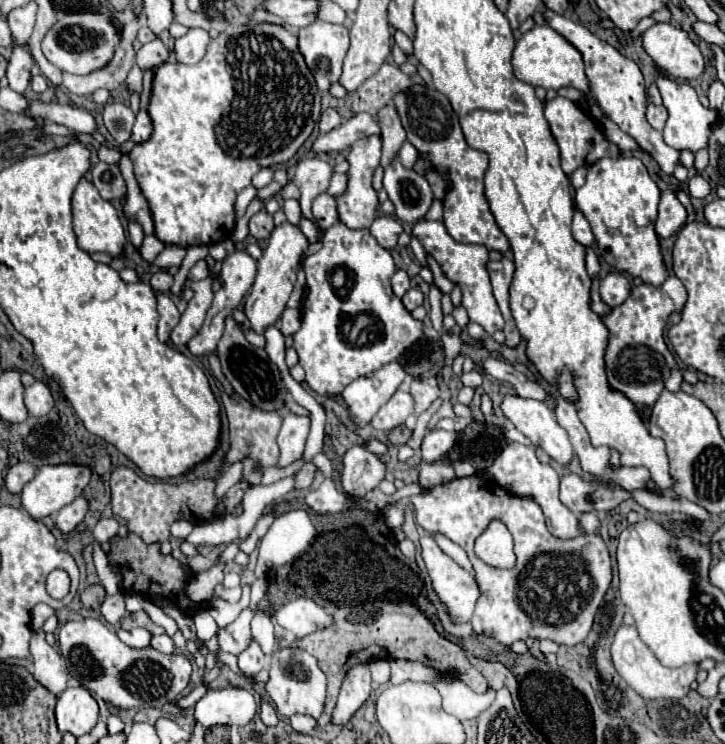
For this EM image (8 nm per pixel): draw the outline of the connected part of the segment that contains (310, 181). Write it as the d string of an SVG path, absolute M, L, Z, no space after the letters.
M309 157L309 159L301 159L295 167L295 173L293 173L293 183L299 187L301 191L301 211L303 211L303 217L311 219L319 231L319 225L315 221L315 217L311 215L311 201L325 193L327 187L329 187L329 181L331 181L331 175L333 175L333 167L323 161L321 157Z

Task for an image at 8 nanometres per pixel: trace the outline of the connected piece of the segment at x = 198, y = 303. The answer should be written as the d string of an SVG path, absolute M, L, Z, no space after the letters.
M209 275L207 279L201 279L201 281L195 281L195 283L189 285L195 295L189 301L185 313L181 315L179 325L171 333L171 343L175 347L185 345L201 329L201 325L205 321L205 315L207 315L207 309L211 307L211 301L213 301L213 291L211 291L213 281L215 281L213 275Z

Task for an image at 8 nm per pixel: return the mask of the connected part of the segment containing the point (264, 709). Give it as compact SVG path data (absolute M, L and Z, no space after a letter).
M261 701L260 706L260 719L267 727L276 726L279 722L275 707L269 701Z

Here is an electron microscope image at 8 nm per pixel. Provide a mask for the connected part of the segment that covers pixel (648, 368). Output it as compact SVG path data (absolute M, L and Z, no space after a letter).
M669 275L659 287L645 283L633 287L631 295L633 297L629 297L625 303L613 307L609 315L601 315L601 321L609 329L605 373L613 391L623 393L635 405L653 405L665 387L671 367L675 367L675 359L663 339L663 329L669 315L677 309L683 309L687 291L675 275Z

